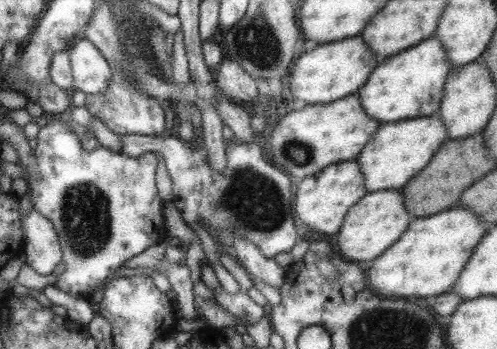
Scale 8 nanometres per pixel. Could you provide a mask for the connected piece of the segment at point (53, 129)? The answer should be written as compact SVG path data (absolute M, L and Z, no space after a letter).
M63 119L46 122L37 139L35 156L38 171L28 174L26 178L35 209L52 222L60 240L62 262L66 267L54 285L71 296L89 300L94 289L101 288L126 260L138 256L152 244L167 239L162 213L166 202L160 199L156 188L156 168L161 157L146 152L131 158L102 146L86 152L78 134L70 125L64 124Z

